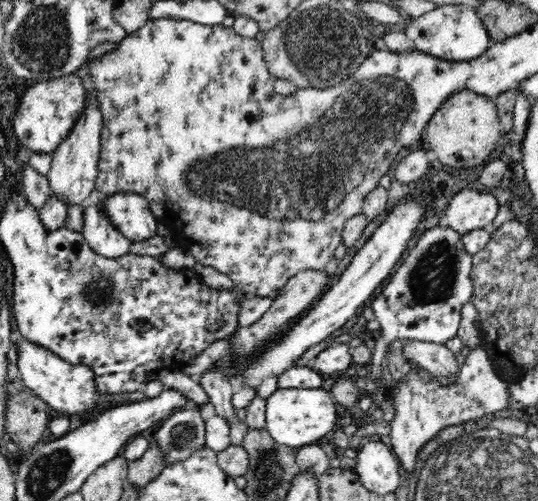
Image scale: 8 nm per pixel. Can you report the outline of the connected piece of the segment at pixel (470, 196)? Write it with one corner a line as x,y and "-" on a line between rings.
466,187
453,195
445,215
449,227
464,235
492,223
499,207
498,200
493,194
478,192
474,187

